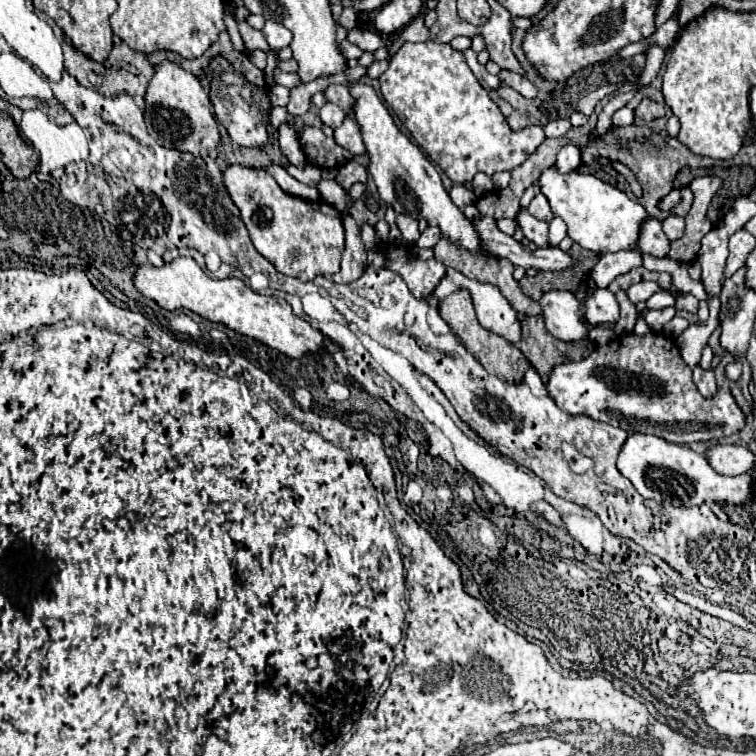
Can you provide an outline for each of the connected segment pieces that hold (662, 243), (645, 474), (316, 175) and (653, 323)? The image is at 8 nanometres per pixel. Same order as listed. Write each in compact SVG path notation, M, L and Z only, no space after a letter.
M648 218L642 226L638 248L644 254L650 254L654 258L666 258L670 250L670 240L662 232L662 224L656 218Z
M632 434L618 456L618 470L626 476L634 488L644 496L652 498L660 504L672 506L696 506L702 502L722 502L722 504L746 504L750 496L750 482L748 474L740 474L734 478L718 474L704 456L696 454L694 450L666 442L664 438L652 434Z
M288 166L286 168L288 170L288 174L290 176L294 176L296 180L300 180L300 182L304 182L304 184L308 184L308 186L312 186L312 188L318 188L318 182L320 182L320 170L318 170L318 166L306 166L306 168L296 168L296 166Z
M662 308L662 310L650 310L648 314L646 314L646 324L648 324L648 328L650 330L656 330L656 332L660 332L662 328L664 328L664 324L666 322L670 322L672 318L674 318L674 314L676 314L676 308Z

